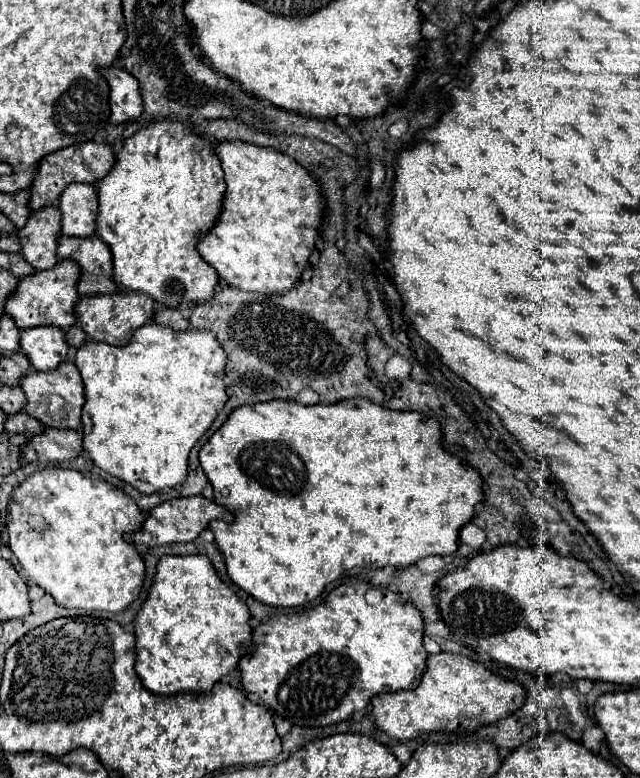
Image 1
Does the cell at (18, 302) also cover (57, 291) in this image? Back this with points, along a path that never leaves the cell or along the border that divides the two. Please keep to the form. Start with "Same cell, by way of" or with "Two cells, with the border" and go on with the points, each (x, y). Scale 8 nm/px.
Same cell, by way of (30, 289)

